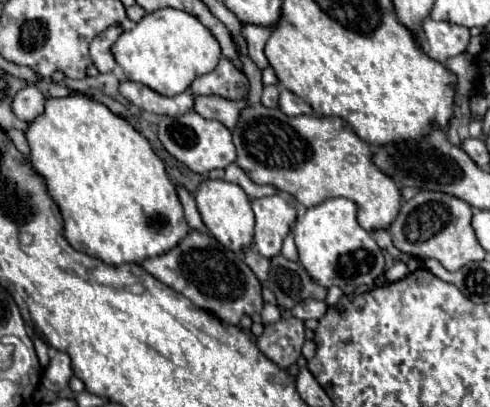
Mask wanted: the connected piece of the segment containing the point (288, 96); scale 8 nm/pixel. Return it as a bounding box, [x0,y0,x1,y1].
[279,87,311,117]

